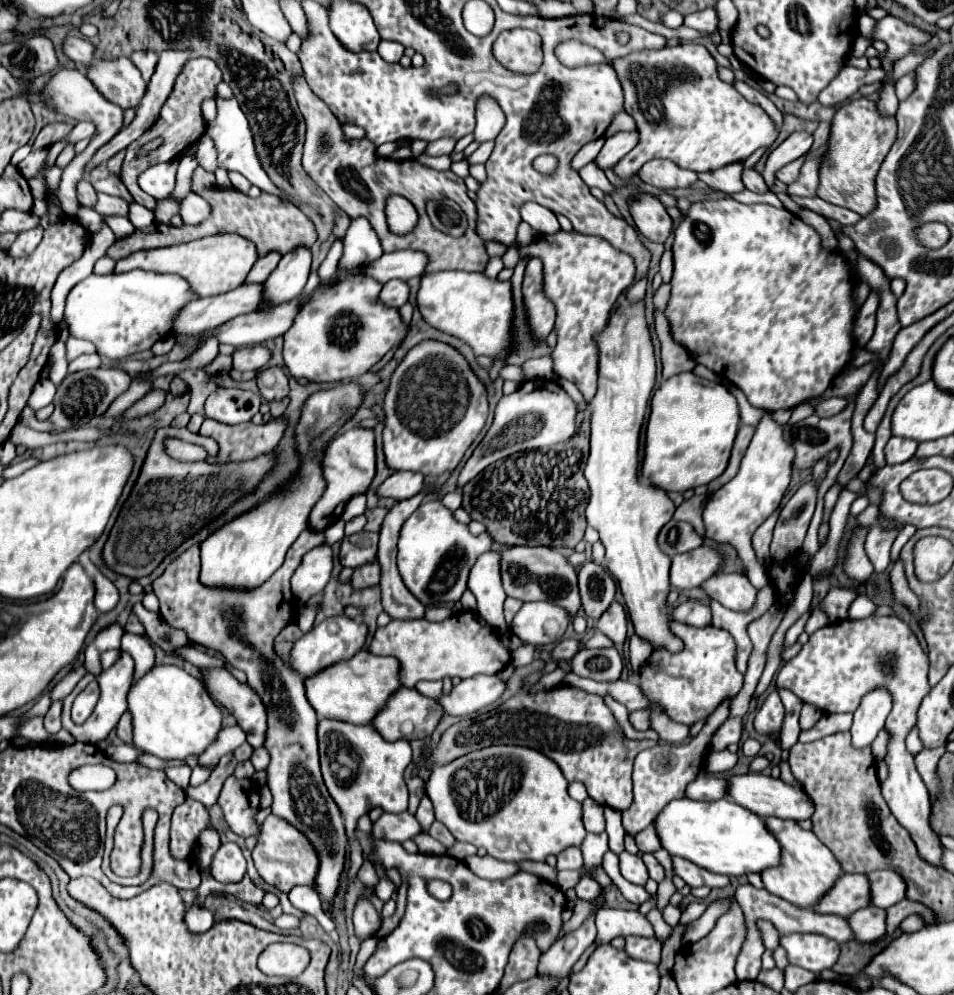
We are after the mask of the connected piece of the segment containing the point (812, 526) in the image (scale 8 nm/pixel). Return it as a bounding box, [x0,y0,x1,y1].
[802,491,827,556]

